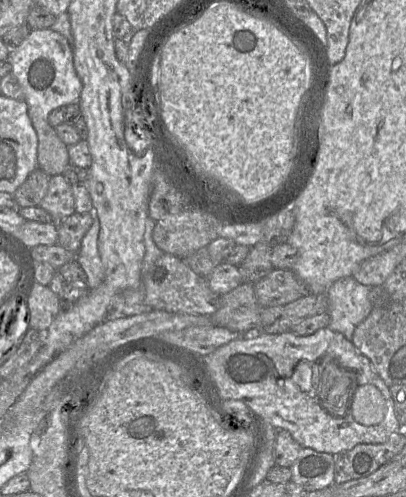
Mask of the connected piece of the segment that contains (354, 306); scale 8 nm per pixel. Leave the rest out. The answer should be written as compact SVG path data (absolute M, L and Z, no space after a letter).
M353 276L341 278L335 281L326 291L326 295L328 298L327 312L330 316L330 323L328 327L333 331L340 332L346 338L352 340L355 328L367 318L367 316L373 309L373 305L371 302L372 288L381 288L381 287L368 287L366 285L359 283Z

